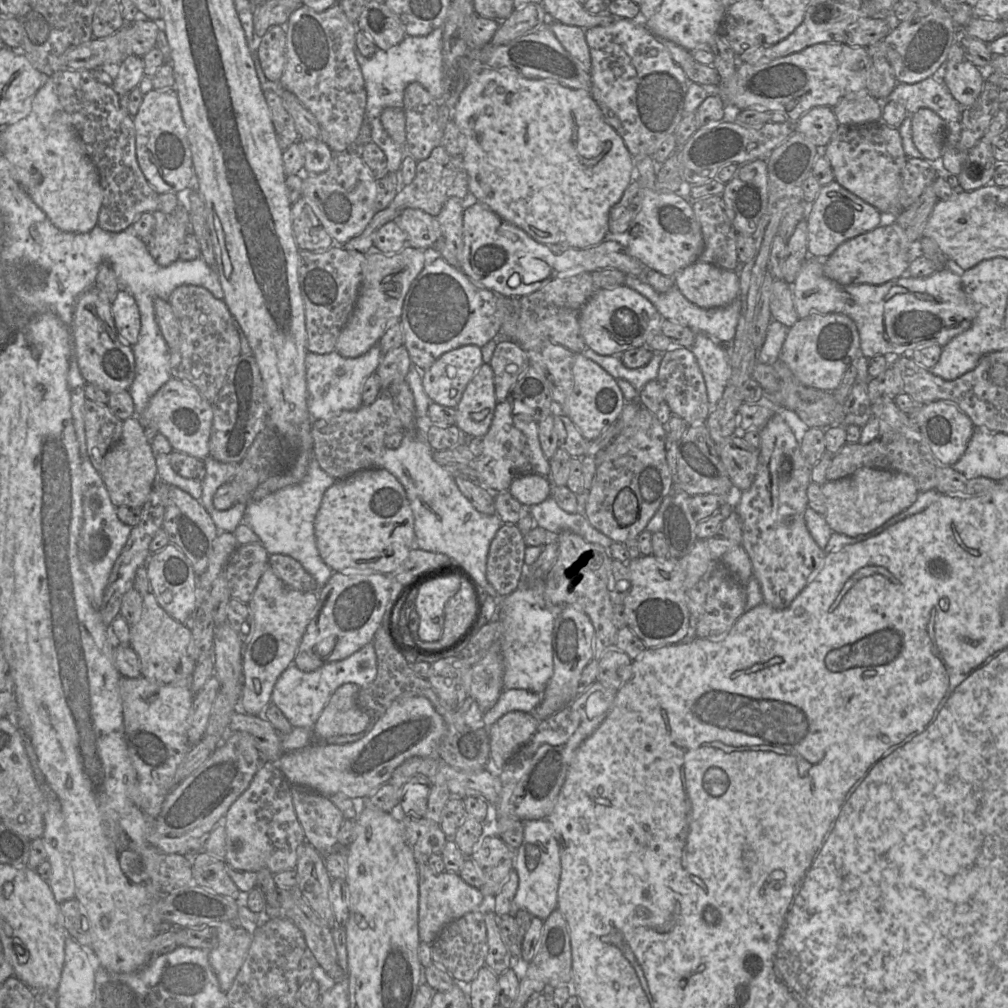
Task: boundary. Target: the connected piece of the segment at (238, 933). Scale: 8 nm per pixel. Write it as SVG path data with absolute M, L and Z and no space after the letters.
M236 927L209 951L209 963L223 992L232 986L247 957L252 939L253 936L246 929Z

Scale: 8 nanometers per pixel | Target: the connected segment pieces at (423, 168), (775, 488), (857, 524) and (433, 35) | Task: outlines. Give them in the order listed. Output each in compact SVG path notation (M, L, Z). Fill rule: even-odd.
M438 146L432 150L427 159L417 161L413 181L400 188L390 205L384 210L378 211L360 235L341 246L345 250L358 251L366 255L372 249L375 249L373 247L375 232L385 223L396 219L403 210L407 208L420 209L433 217L437 217L447 200L452 197L465 199L469 193L469 177L463 158L461 156L451 156L444 147Z
M774 413L760 431L758 471L753 484L734 499L735 511L742 522L742 546L747 552L753 576L758 580L763 603L774 609L785 609L822 569L826 552L812 538L805 522L808 507L807 488L811 468L805 461L800 444L780 414Z
M861 468L853 475L821 486L826 500L824 518L833 532L850 537L867 537L887 527L887 522L916 501L920 491L905 473L876 468Z
M443 27L436 28L426 36L406 36L399 44L391 47L388 50L377 49L371 57L364 57L358 48L354 47L355 58L361 69L365 90L366 90L366 121L369 123L371 128L371 141L375 143L385 154L387 161L387 171L397 172L400 170L403 158L406 153L406 141L405 146L397 145L391 137L384 130L381 122L380 115L384 108L394 107L403 108L403 96L404 90L407 85L411 82L420 83L429 94L438 102L440 102L446 93L446 77L443 66L443 55L442 55L442 44L443 44Z

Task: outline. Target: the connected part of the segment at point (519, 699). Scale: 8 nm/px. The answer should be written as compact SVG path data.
M526 689L503 690L496 704L483 714L483 723L489 728L508 712L532 712L539 705L541 696L541 693L534 693Z

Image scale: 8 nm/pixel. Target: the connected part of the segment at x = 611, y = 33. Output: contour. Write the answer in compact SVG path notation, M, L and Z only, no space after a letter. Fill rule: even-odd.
M615 18L608 25L586 29L585 37L591 55L591 97L633 158L652 156L668 136L674 135L684 117L684 102L690 81L683 68L675 63L662 41L640 20Z

